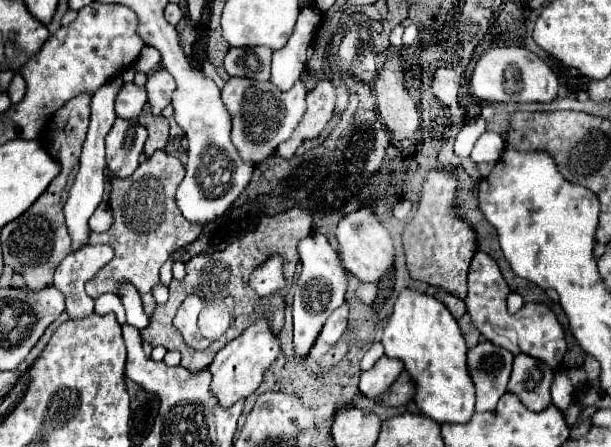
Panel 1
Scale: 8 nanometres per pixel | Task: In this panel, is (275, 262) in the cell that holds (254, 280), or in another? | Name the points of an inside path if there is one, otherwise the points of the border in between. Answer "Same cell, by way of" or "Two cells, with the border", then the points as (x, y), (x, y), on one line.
Same cell, by way of (267, 274)

